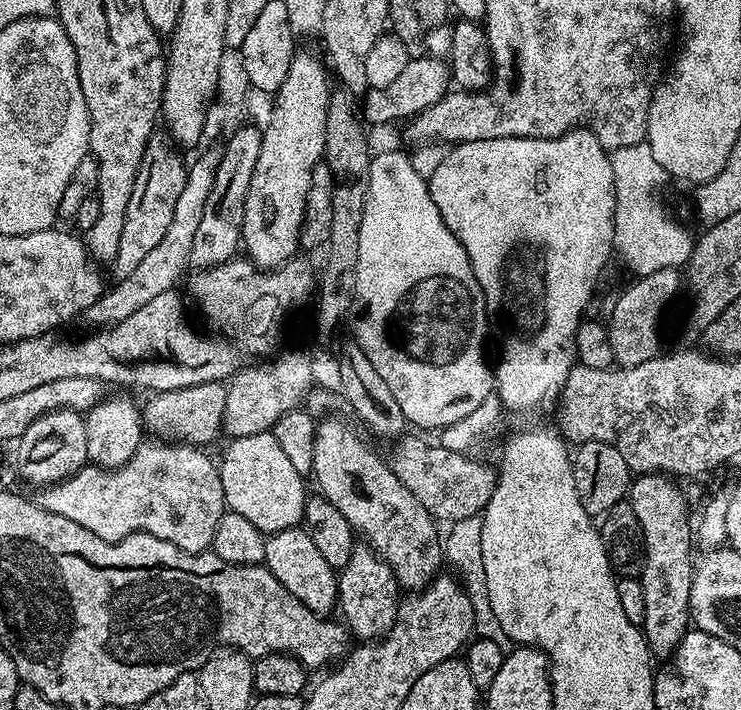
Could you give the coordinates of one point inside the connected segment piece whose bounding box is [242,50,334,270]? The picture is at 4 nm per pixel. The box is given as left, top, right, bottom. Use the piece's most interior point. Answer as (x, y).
(293, 143)

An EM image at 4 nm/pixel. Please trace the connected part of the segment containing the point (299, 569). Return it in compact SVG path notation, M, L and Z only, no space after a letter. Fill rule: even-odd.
M297 526L271 533L266 539L263 565L270 570L270 574L274 574L274 578L278 578L278 582L282 582L282 586L286 586L286 590L290 590L312 612L327 617L331 613L328 611L337 607L340 599L337 569L332 568L326 558L322 558L307 527Z

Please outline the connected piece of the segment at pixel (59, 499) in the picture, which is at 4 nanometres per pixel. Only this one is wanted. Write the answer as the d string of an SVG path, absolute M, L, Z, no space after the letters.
M187 442L148 443L141 443L134 458L120 468L85 466L56 484L41 487L37 491L40 493L34 496L36 504L54 514L62 514L62 518L70 518L70 522L78 522L78 526L86 526L90 534L98 534L98 538L111 544L125 540L135 532L145 532L187 552L209 551L214 530L218 530L218 522L226 511L219 467L204 453L207 451Z

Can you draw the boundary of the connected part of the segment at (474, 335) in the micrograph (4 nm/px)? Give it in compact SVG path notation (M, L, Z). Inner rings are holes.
M376 152L370 162L370 182L366 194L366 210L362 214L362 230L358 237L358 268L355 303L360 308L360 317L356 320L355 343L370 358L370 366L373 372L379 374L390 386L390 394L402 406L402 414L409 425L417 424L420 428L433 428L439 430L458 422L460 418L466 418L481 402L486 399L486 394L494 391L494 372L484 361L484 331L488 328L490 313L488 303L484 300L482 286L478 286L478 278L474 278L474 270L470 266L470 258L454 238L454 234L446 226L438 206L434 206L434 198L428 189L427 179L419 175L411 165L411 155L404 152Z

